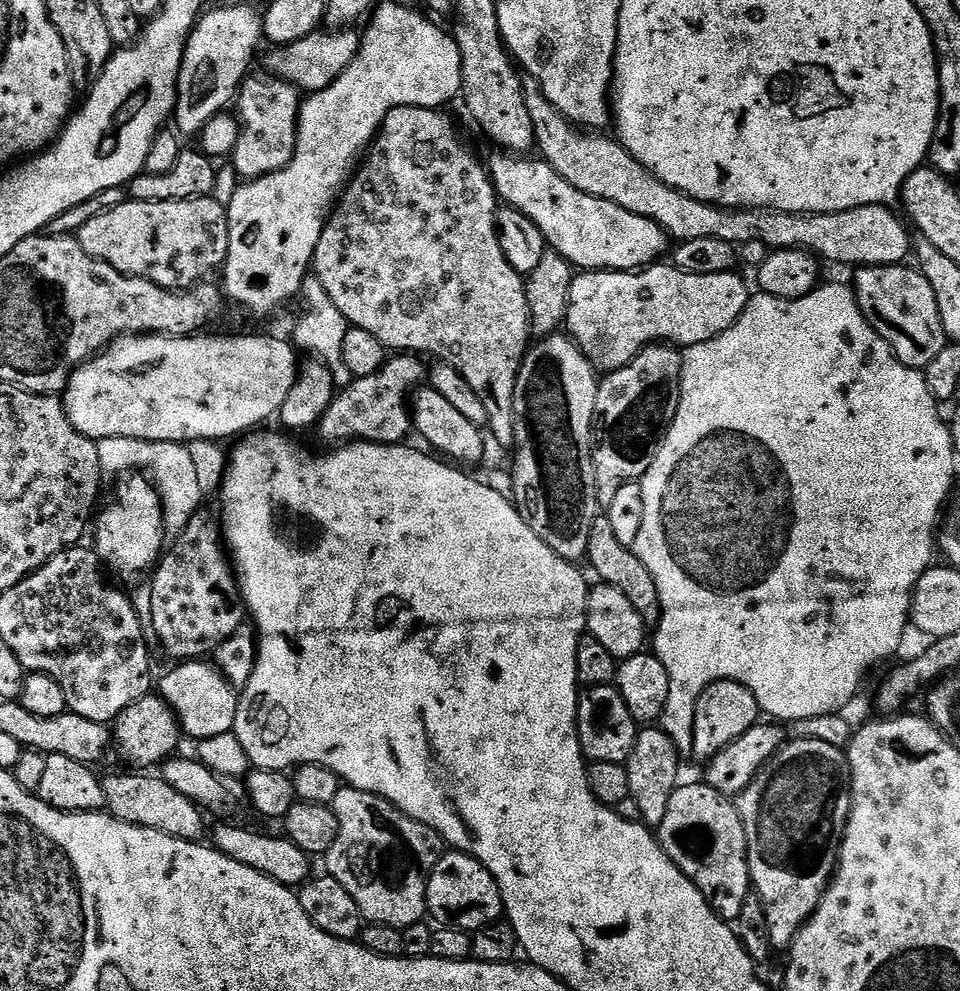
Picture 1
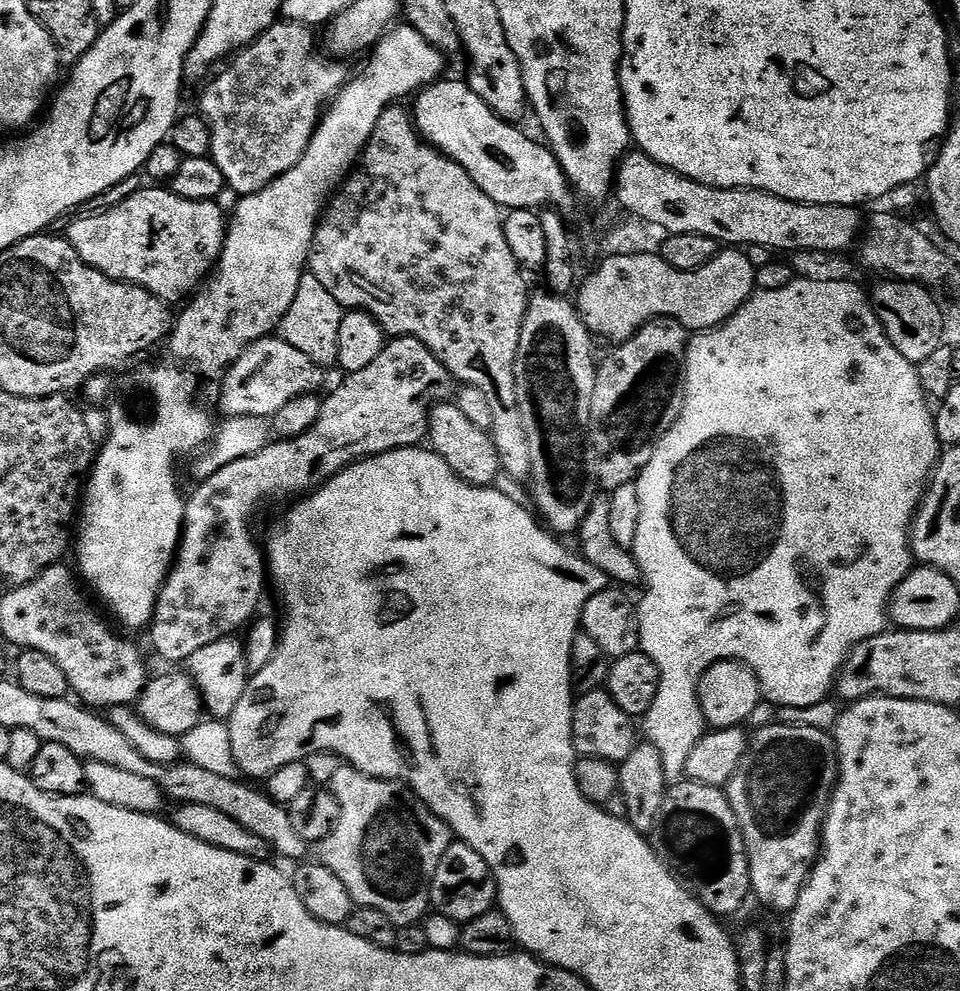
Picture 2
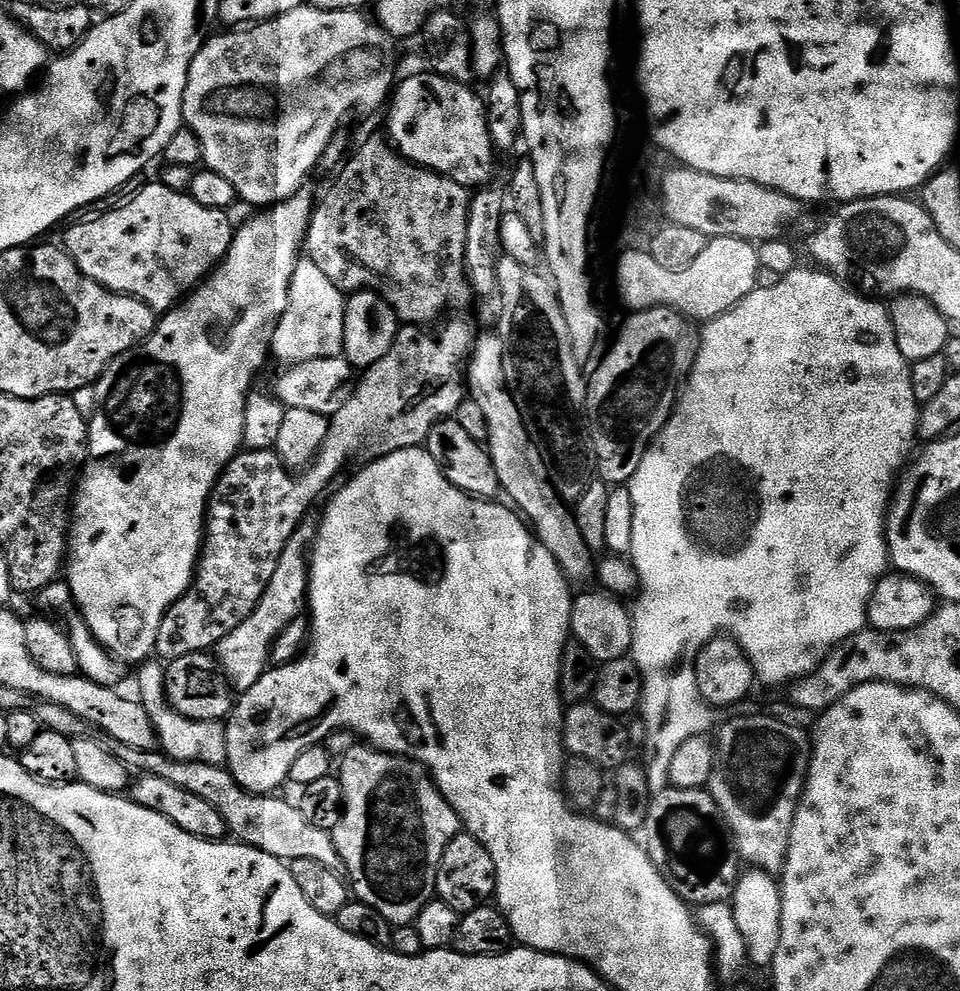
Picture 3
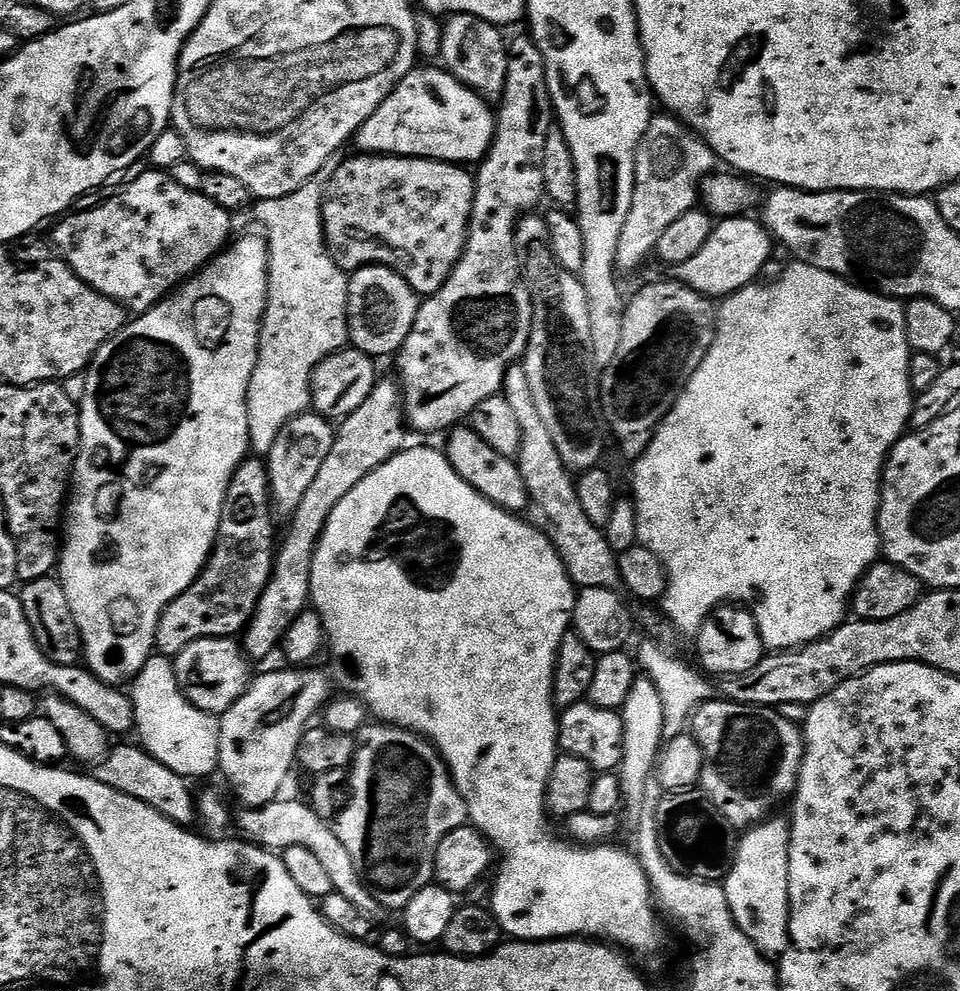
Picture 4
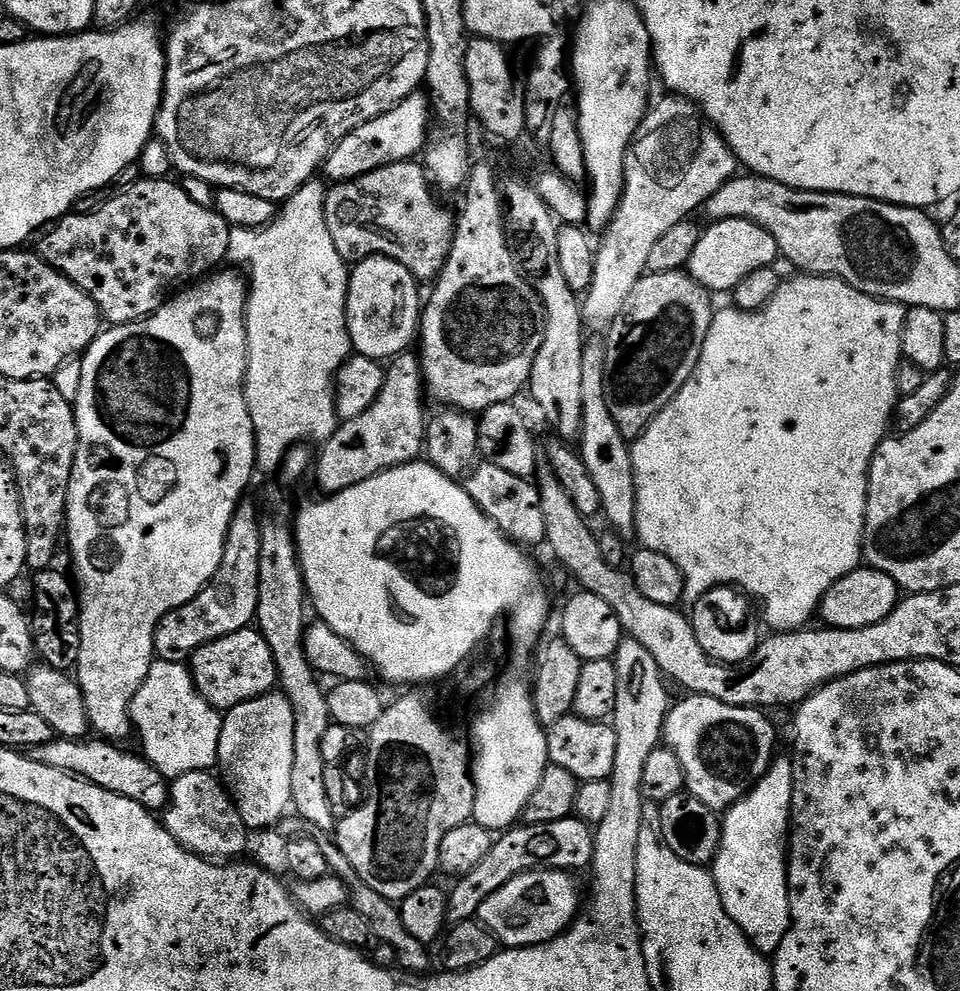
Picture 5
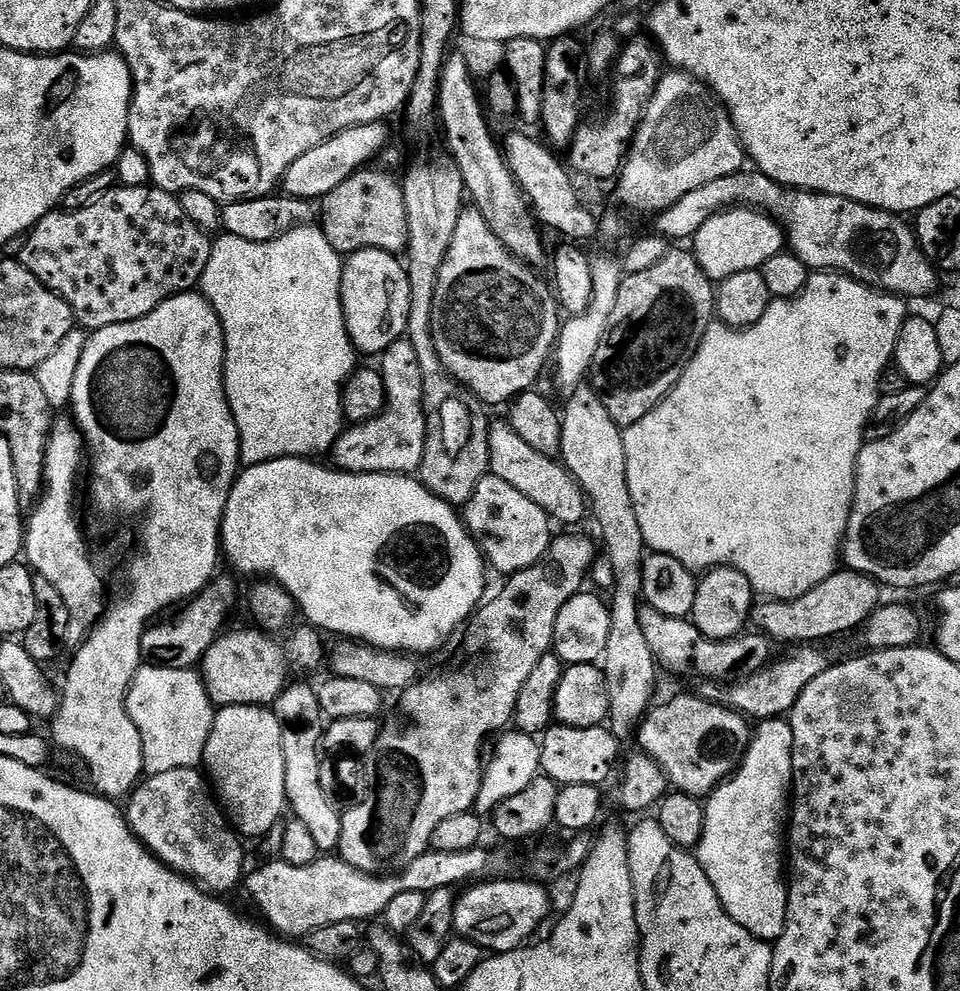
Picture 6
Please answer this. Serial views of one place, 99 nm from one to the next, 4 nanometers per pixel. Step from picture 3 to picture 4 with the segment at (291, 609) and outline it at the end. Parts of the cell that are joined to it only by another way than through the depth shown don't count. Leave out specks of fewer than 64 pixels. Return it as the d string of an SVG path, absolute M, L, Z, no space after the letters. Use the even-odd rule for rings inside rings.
M377 379L370 398L366 398L366 402L362 402L354 414L339 421L336 441L334 446L330 446L326 463L318 469L314 483L310 485L310 490L306 490L301 505L290 518L292 529L285 538L283 535L279 543L272 565L272 578L258 602L256 615L242 636L242 647L249 661L264 660L275 648L277 651L290 626L309 607L312 599L312 563L334 506L338 506L338 502L342 502L342 498L346 498L346 494L350 494L350 490L354 490L362 478L405 451L404 439L407 436L410 436L410 432L406 427L404 393L399 383L395 379Z

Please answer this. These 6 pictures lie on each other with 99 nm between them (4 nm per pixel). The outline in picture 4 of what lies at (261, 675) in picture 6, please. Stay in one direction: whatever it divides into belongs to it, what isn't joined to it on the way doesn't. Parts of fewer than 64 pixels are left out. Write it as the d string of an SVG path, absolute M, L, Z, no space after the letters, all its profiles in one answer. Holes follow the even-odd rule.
M223 636L190 642L186 650L177 654L174 663L181 694L194 706L198 706L198 710L209 712L217 718L223 716L244 697L244 693L248 691L248 686L254 679L253 665L241 641L236 638Z

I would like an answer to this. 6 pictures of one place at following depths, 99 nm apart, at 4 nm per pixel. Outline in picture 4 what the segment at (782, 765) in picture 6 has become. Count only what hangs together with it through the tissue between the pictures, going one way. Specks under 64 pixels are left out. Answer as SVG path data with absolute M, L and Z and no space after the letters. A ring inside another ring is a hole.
M769 818L755 825L739 837L734 848L732 869L722 881L734 922L754 942L754 946L769 958L779 958L788 949L788 919L790 918L790 878L788 877L788 837L790 824L787 819Z

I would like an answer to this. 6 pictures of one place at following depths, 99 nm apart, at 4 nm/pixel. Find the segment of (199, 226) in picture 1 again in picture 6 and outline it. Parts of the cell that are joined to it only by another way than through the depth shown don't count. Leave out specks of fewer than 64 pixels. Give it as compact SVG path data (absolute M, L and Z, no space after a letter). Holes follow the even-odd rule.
M116 186L113 192L108 192L105 196L98 197L93 204L88 204L85 208L76 208L73 212L60 211L61 210L53 210L47 212L27 233L26 239L23 241L25 244L22 263L31 269L53 292L59 292L65 300L71 302L79 323L81 320L82 323L89 324L89 329L95 330L97 328L105 328L106 326L114 326L115 324L134 322L146 314L150 314L158 306L162 306L162 302L166 302L171 296L179 296L182 292L193 291L204 279L204 271L210 262L213 241L210 239L209 233L205 232L203 228L198 227L198 225L188 217L186 210L180 205L180 196L176 194L171 196L168 190L165 190L163 187Z

